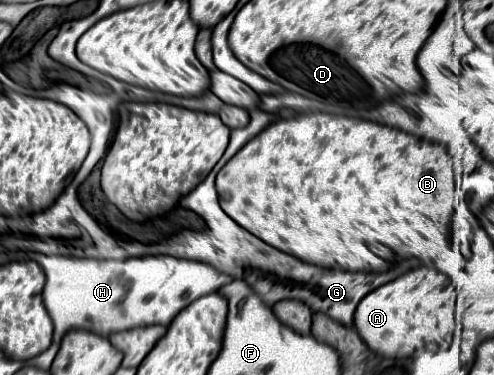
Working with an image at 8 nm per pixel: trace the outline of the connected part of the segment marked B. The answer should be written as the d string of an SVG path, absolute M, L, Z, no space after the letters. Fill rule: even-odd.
M308 112L308 114L298 114L294 118L280 118L266 126L258 136L254 136L234 158L230 158L224 168L216 176L216 190L220 198L222 210L238 222L242 228L264 240L266 244L292 254L304 262L316 264L316 266L326 266L334 270L350 270L350 272L386 272L394 262L400 258L412 258L414 250L418 254L418 246L426 246L428 238L430 242L438 244L438 238L434 236L446 236L450 234L450 216L452 216L452 206L454 206L454 170L452 170L452 156L448 154L448 148L436 142L422 140L412 134L406 134L402 130L360 120L360 118L348 118L348 116L334 116L334 114L324 114L324 112Z

